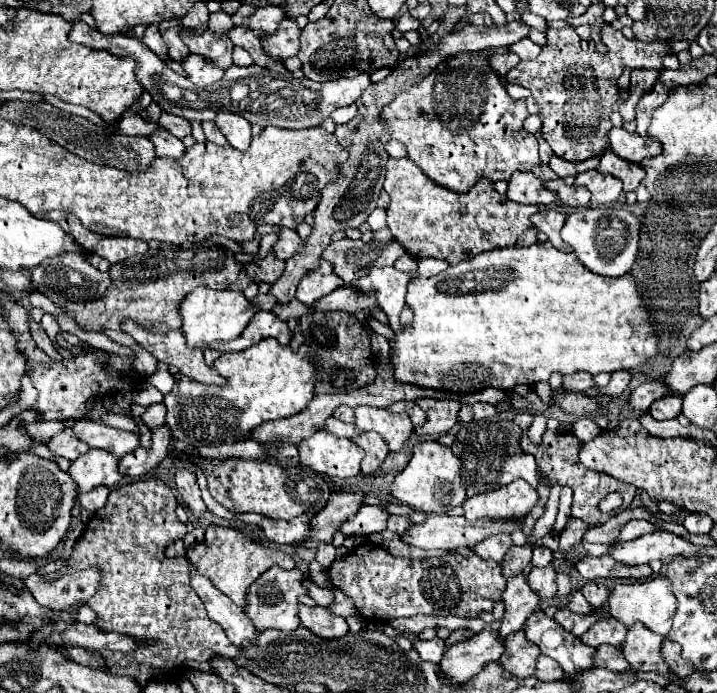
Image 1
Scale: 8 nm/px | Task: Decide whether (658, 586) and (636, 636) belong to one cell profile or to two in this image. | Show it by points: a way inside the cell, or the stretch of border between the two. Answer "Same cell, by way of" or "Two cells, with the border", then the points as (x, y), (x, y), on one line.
Two cells, with the border (628, 628), (631, 628), (636, 622), (641, 622), (645, 624), (647, 629), (654, 631), (657, 635), (664, 638)

